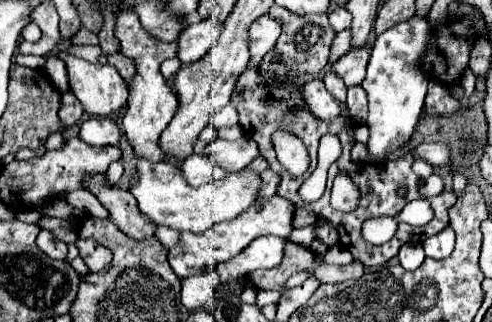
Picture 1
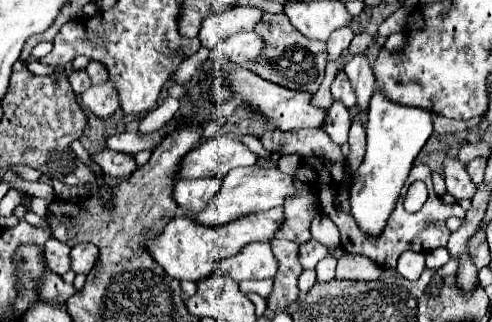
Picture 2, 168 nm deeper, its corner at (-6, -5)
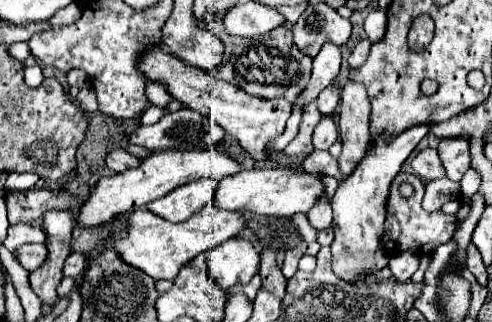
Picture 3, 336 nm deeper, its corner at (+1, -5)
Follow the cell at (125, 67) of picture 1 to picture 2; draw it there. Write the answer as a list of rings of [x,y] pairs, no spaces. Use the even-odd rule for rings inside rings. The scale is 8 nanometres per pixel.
[[[90,62],[90,64],[86,66],[86,72],[88,72],[92,84],[104,84],[104,82],[106,82],[106,70],[104,70],[104,66],[100,66],[98,62]]]

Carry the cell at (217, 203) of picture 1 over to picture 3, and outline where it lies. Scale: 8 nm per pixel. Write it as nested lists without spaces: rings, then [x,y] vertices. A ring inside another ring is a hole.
[[[251,168],[233,176],[225,176],[217,190],[213,206],[223,210],[253,212],[261,216],[293,216],[297,212],[309,212],[323,192],[321,176],[293,174],[289,168]]]

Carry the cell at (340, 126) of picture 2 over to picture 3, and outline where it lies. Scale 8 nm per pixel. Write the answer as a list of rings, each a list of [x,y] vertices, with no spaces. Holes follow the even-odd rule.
[[[323,116],[313,132],[313,146],[319,150],[329,150],[329,146],[339,138],[337,122],[333,116]]]

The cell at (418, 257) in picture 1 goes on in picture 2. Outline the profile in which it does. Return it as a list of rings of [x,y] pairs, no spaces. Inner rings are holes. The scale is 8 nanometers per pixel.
[[[404,252],[398,258],[398,266],[396,266],[398,274],[404,276],[406,280],[418,280],[422,270],[424,270],[424,254],[416,254],[416,252]]]

